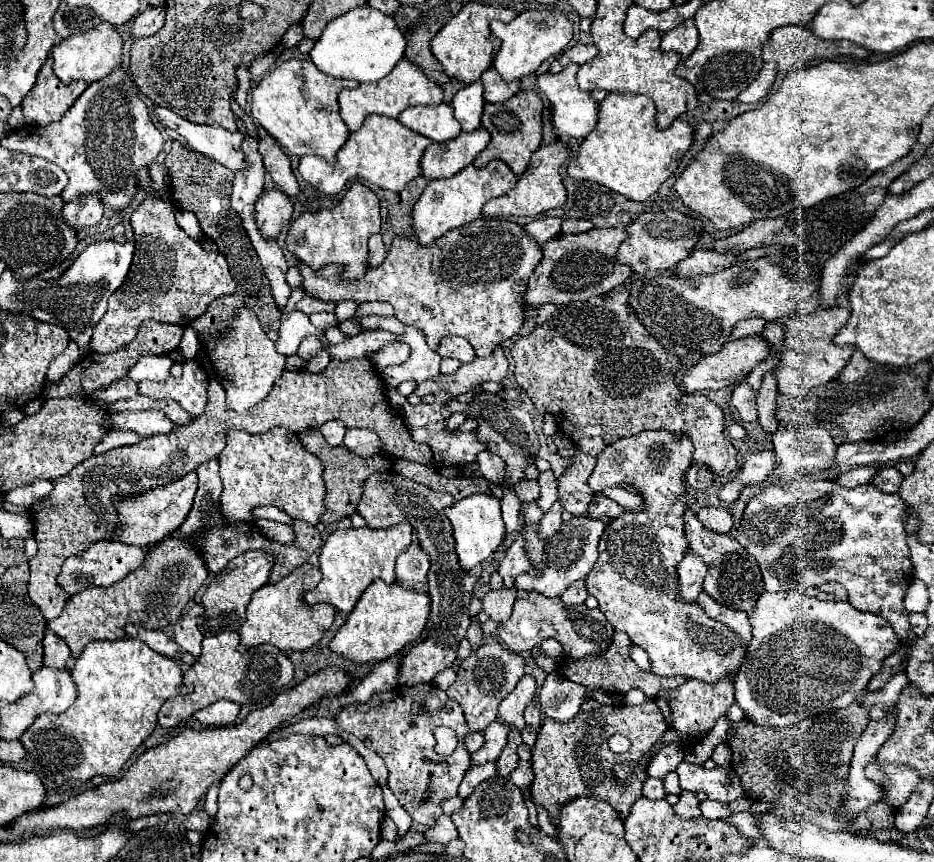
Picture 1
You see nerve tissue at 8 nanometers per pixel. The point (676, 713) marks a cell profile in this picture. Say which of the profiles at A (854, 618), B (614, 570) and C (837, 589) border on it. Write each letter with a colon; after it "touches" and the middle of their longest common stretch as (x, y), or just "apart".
A: touches (734, 689)
B: touches (708, 681)
C: apart

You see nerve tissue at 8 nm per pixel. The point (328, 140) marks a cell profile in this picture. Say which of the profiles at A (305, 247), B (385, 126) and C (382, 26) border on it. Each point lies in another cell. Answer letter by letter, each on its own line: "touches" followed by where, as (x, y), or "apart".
A: apart
B: touches (339, 149)
C: touches (332, 75)

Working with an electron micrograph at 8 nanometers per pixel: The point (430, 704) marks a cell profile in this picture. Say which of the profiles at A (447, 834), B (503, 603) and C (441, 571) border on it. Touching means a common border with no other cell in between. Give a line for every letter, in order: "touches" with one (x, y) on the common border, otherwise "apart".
A: touches (435, 821)
B: apart
C: touches (414, 685)

